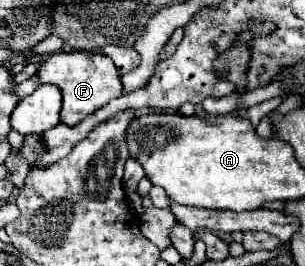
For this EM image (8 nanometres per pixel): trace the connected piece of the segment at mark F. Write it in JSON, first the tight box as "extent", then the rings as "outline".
{"extent":[39,51,121,127],"outline":[[[61,51],[51,55],[39,69],[39,83],[53,83],[63,93],[63,109],[61,109],[61,123],[73,127],[87,115],[95,113],[111,99],[121,95],[121,79],[113,61],[107,55],[91,53],[91,51]]]}

